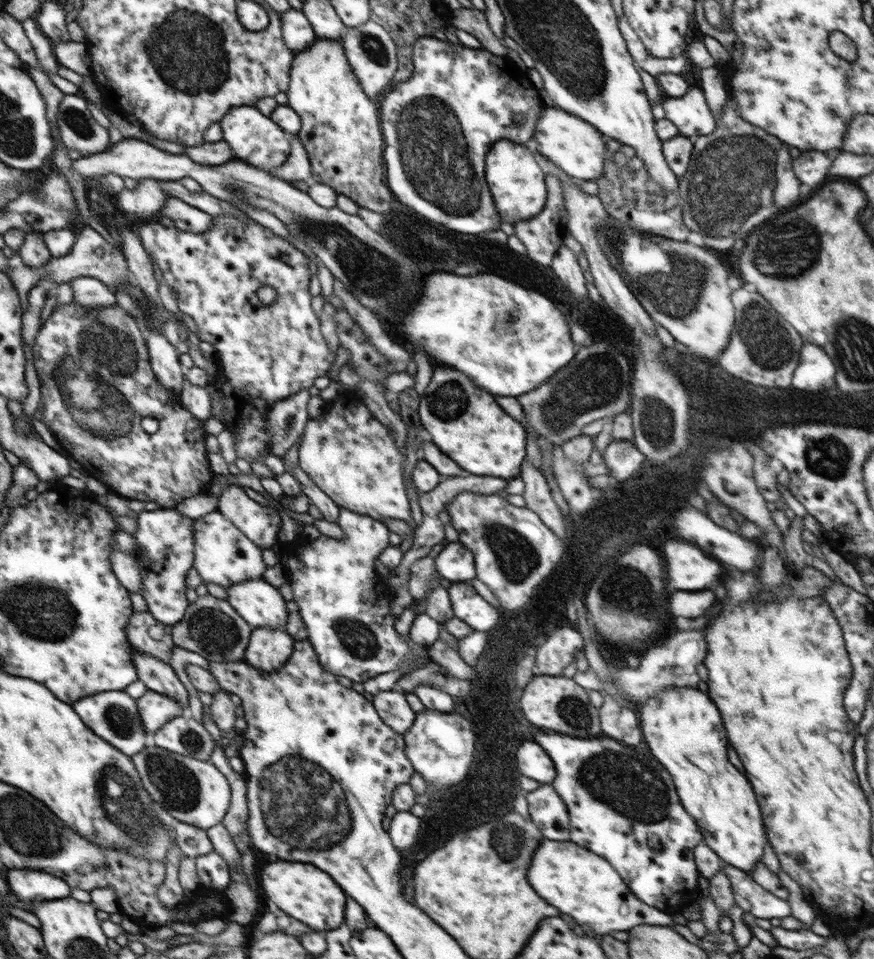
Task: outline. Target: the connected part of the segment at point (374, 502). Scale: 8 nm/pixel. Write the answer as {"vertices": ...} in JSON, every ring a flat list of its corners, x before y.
{"vertices":[[337,398,325,402,319,417,310,418,299,440,299,467,312,482,325,492,339,508,351,510,384,523,386,519,407,521,411,518,410,503,403,478,403,452,392,440,391,432,367,409,363,402]]}

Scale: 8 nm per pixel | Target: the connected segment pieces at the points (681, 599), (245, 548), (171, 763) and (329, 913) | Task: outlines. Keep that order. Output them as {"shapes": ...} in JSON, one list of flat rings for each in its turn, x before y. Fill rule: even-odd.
{"shapes":[[[704,590,704,592,674,592,668,598,668,612,674,616,684,616,684,618,698,618,702,616,712,604,716,602,714,592]],[[218,510,194,520,194,541,193,567,198,571,204,585,214,583,225,589,230,588,245,580,263,578,268,567,262,559,262,549]],[[151,743,139,755,132,756,144,788,175,822,186,822,205,831,224,819,231,799,228,779,209,760,173,754]],[[270,862,262,868,258,879,259,891,264,894,288,916,304,922,312,930,332,930,344,924,344,906,346,906,346,894,342,888,322,870,318,870,312,864,298,864,298,862]]]}

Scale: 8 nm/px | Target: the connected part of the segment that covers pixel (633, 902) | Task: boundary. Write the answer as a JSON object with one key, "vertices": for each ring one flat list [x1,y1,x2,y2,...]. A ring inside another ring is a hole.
{"vertices":[[542,840,536,856,532,858,528,870,528,882,534,892,542,896,548,904,558,908,562,914,572,916,578,924,590,924,596,932,620,932,630,930,638,924,671,926,675,924,673,915,648,906,638,900,615,868,597,854,570,842]]}

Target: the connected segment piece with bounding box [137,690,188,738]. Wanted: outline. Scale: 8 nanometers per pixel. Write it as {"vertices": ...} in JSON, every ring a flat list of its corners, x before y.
{"vertices":[[148,690,144,696,140,696,137,702,144,727,150,738,170,720,188,714,186,705,174,701,170,696,154,693,152,690]]}

